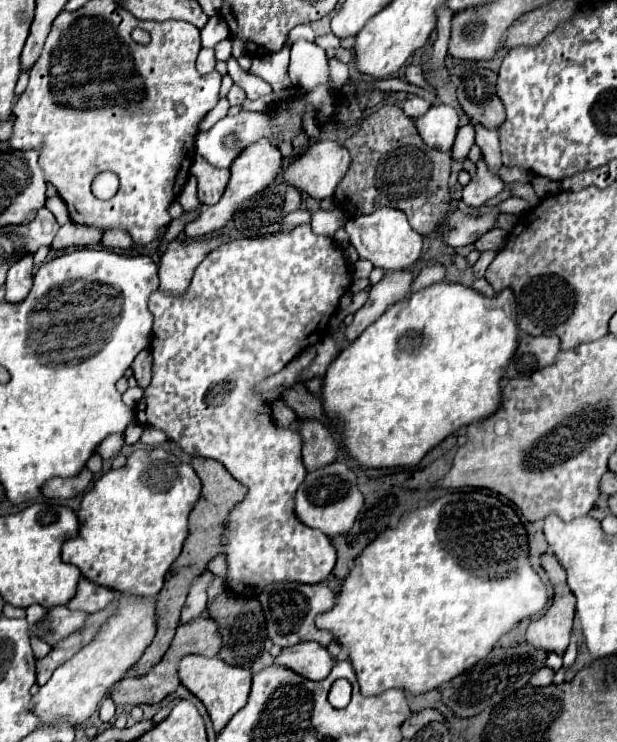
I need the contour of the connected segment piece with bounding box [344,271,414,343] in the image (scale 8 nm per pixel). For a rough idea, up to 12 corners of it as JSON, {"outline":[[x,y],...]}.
{"outline":[[388,271],[344,329],[352,343],[386,307],[404,299],[414,275]]}

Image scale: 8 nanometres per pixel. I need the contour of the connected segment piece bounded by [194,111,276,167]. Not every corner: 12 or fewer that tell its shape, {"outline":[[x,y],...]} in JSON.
{"outline":[[256,111],[220,119],[196,133],[196,153],[230,167],[240,149],[276,137]]}

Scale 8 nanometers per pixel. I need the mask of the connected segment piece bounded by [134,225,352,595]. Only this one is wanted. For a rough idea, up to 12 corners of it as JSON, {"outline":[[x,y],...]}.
{"outline":[[310,225],[224,243],[154,291],[134,409],[248,487],[230,591],[320,583],[302,441],[252,387],[352,283]]}

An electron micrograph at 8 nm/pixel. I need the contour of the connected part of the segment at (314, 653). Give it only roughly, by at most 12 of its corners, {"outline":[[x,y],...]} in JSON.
{"outline":[[314,641],[282,647],[274,663],[320,681],[336,661]]}

